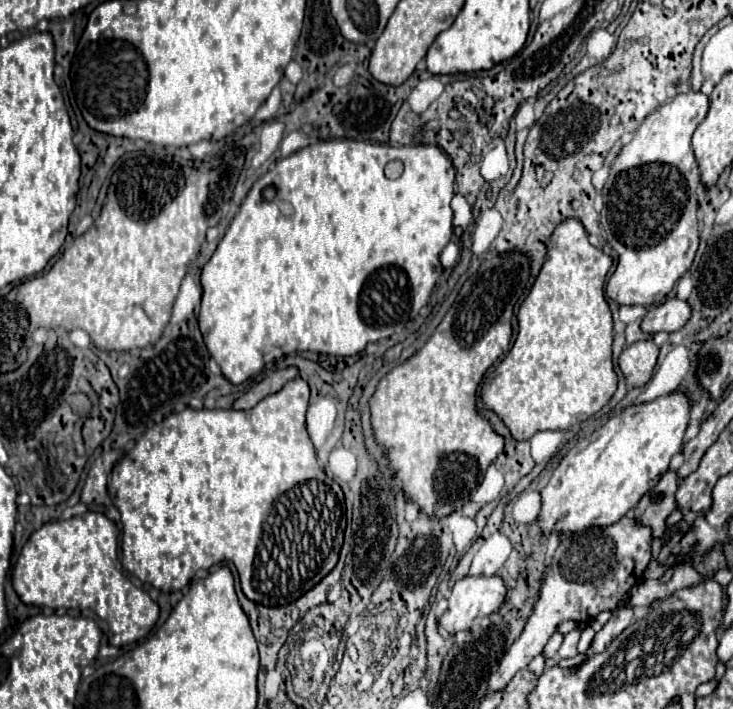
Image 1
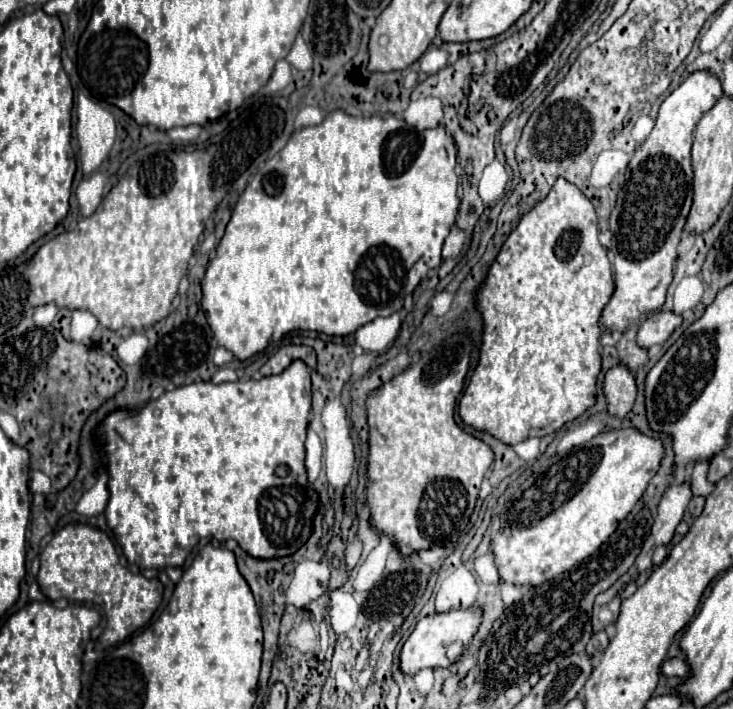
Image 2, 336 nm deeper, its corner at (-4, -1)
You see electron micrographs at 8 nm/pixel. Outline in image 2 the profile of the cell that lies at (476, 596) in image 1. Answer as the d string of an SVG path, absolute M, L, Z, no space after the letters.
M471 606L471 608L459 608L459 610L449 610L449 612L435 612L423 620L417 622L415 630L411 632L411 636L407 638L407 642L403 644L401 650L401 670L403 674L415 674L421 668L437 668L437 666L451 666L451 660L447 656L447 648L455 642L461 642L463 646L467 646L471 642L471 638L475 636L479 624L483 618L483 610L479 606Z

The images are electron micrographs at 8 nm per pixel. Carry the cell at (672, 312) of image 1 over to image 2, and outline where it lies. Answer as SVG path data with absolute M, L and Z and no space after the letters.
M655 312L651 314L639 328L637 332L637 344L641 348L649 348L653 344L663 344L675 328L679 328L683 324L683 318L675 312Z

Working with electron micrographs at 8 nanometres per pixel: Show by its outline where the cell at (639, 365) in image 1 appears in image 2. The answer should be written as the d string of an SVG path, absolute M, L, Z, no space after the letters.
M617 364L605 372L603 390L607 396L609 412L613 416L623 418L633 408L635 398L637 398L635 374L625 364Z

